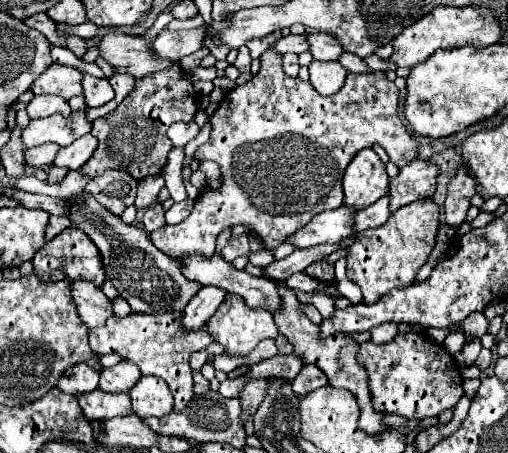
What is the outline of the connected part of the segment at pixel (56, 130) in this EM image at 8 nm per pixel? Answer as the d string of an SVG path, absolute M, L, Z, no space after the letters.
M82 107L80 111L72 111L68 117L64 115L50 115L44 119L30 121L30 127L22 131L24 147L44 145L44 143L58 143L62 147L70 145L78 137L84 137L90 133L92 123L86 117L88 107Z

